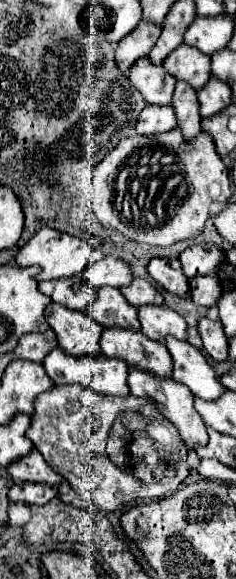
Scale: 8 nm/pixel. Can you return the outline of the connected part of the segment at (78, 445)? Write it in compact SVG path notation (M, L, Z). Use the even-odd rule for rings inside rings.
M54 385L50 391L44 391L42 395L38 395L38 399L34 401L34 415L30 417L30 427L26 431L26 437L30 437L30 441L34 443L34 447L44 455L46 463L58 471L58 475L62 475L72 487L74 491L78 491L82 497L90 499L92 503L96 503L102 511L116 511L118 505L124 505L124 503L131 503L142 497L148 497L148 499L154 499L154 497L162 497L166 493L170 493L172 485L176 483L176 489L178 485L186 479L188 475L188 469L176 469L176 477L172 483L142 483L140 479L136 479L134 475L130 473L124 473L120 471L106 455L106 439L110 435L110 427L114 423L114 419L124 413L124 411L142 411L146 417L154 419L154 417L162 417L162 413L156 409L154 403L150 403L150 399L140 399L134 397L134 395L128 395L126 399L122 397L112 397L112 395L102 395L102 393L94 393L90 391L88 387L80 387L80 385Z

